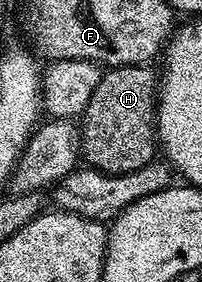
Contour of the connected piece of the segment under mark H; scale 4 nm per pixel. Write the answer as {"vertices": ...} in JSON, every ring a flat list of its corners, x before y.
{"vertices":[[119,65,107,68,101,74,99,85,88,99,87,107,80,116,81,124,84,126,80,133,80,149,89,168,114,176,142,169,148,162,155,160,156,90,159,85,160,81,155,70,153,73,146,65]]}

